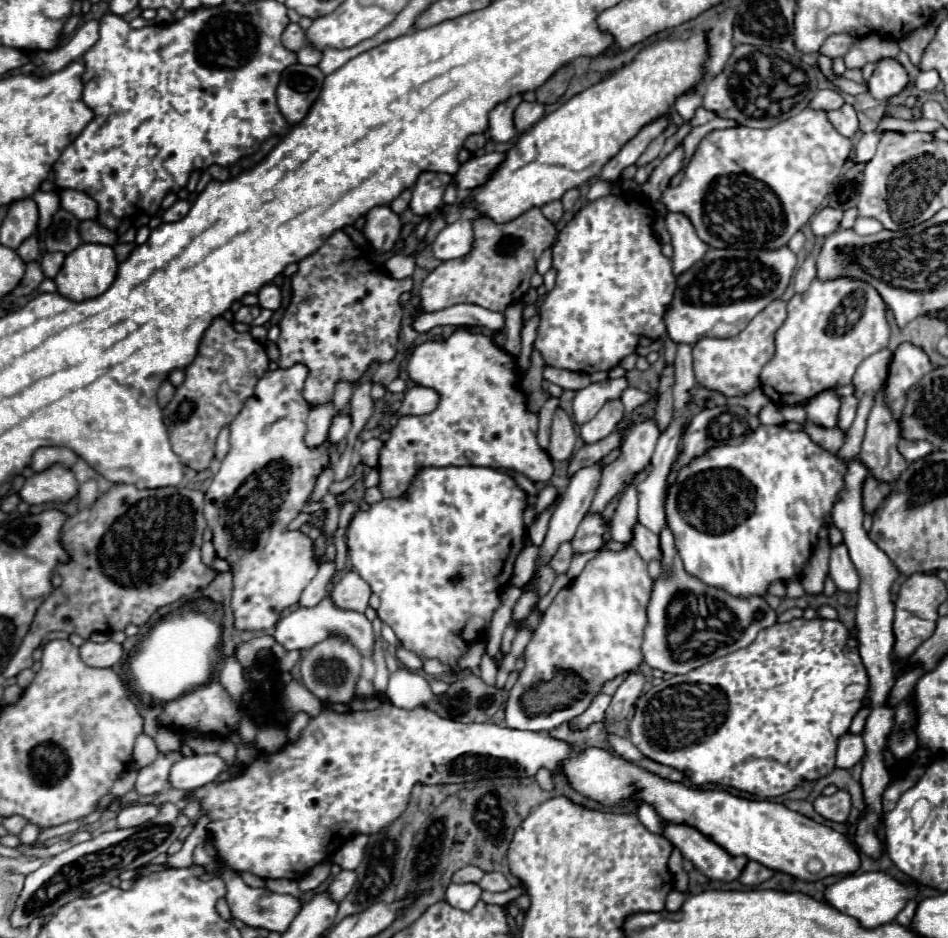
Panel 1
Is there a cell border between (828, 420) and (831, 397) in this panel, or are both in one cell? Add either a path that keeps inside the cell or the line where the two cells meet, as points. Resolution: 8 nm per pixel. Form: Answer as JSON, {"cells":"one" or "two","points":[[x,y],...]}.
{"cells":"one","points":[[823,411]]}

